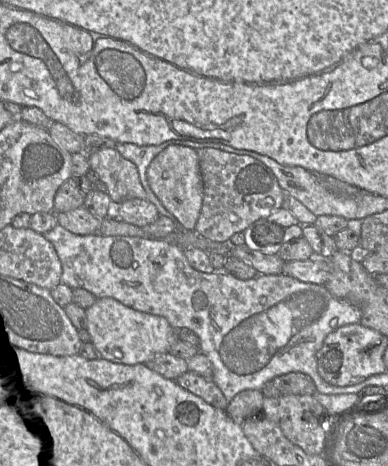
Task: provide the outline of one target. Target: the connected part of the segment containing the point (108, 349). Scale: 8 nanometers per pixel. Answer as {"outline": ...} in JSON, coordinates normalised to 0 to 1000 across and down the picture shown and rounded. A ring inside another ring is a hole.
{"outline":[[[271,637],[222,665],[222,706],[253,753],[253,768],[314,781],[374,781],[405,762],[436,753],[459,727],[456,708],[420,678],[363,670],[304,644]]]}

